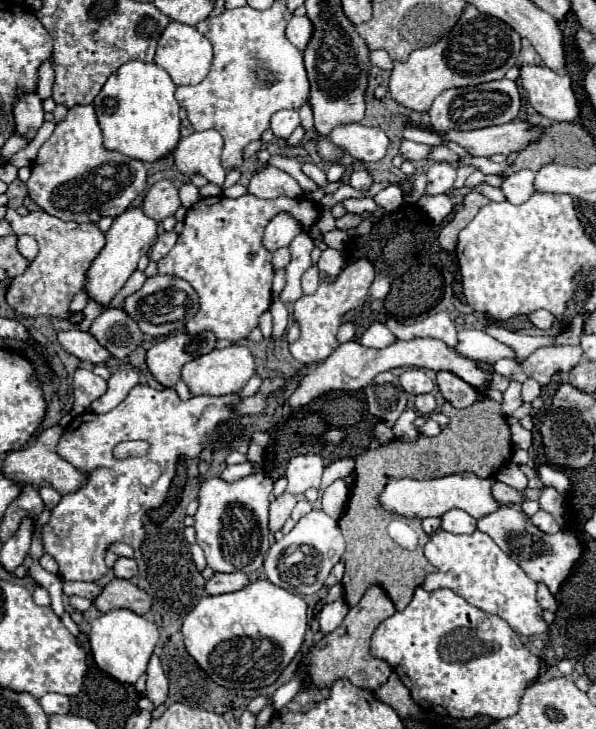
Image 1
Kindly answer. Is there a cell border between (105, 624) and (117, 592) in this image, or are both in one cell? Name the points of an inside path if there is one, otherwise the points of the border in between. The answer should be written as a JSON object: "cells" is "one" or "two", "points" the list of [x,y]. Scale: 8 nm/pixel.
{"cells":"two","points":[[97,614],[109,612],[109,610],[114,610],[117,608],[128,608],[129,610],[132,610],[133,612],[136,612],[137,614],[143,616]]}

